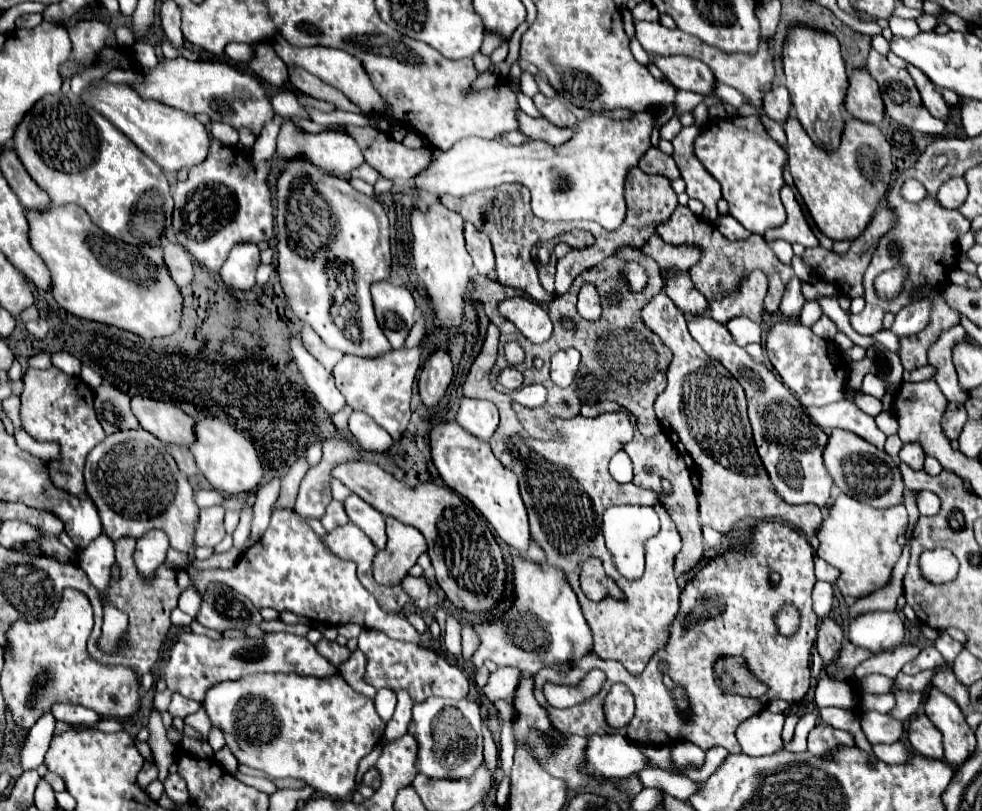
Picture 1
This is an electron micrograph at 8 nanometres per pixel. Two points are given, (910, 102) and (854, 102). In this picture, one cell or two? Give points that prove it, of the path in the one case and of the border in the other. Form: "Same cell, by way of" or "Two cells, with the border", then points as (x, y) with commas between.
Two cells, with the border (866, 67), (871, 72), (873, 79), (876, 80), (876, 82), (879, 84), (879, 91), (881, 92), (881, 97), (885, 106), (885, 117)

